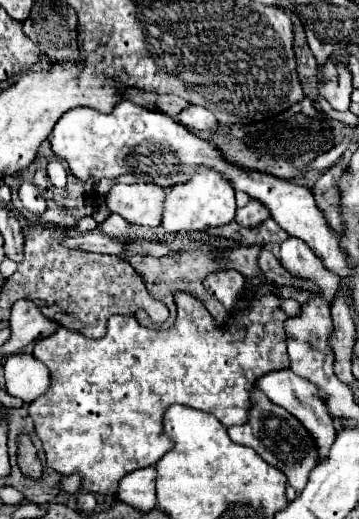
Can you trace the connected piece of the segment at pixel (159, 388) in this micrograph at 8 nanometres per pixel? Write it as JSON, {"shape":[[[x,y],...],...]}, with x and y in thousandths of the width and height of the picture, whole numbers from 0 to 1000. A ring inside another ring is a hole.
{"shape":[[[708,553],[696,561],[680,561],[674,572],[663,576],[663,588],[652,592],[652,603],[641,603],[635,611],[635,626],[596,626],[596,615],[585,611],[585,603],[574,599],[565,584],[552,576],[518,565],[493,565],[485,572],[490,588],[496,588],[496,611],[485,618],[485,626],[462,638],[435,638],[435,634],[407,634],[396,630],[373,611],[362,607],[312,607],[301,615],[295,626],[295,645],[284,653],[256,653],[240,649],[217,638],[195,638],[184,630],[162,630],[156,642],[145,642],[128,653],[100,657],[95,669],[95,688],[106,696],[117,696],[134,715],[139,715],[139,746],[123,761],[111,761],[100,773],[89,773],[89,780],[78,784],[78,796],[95,811],[100,823],[100,838],[111,842],[117,857],[123,857],[123,873],[128,873],[128,892],[162,908],[167,915],[223,915],[228,919],[228,942],[251,946],[251,950],[284,950],[284,954],[323,954],[329,946],[329,931],[351,911],[368,911],[379,904],[396,900],[418,900],[435,896],[435,888],[462,873],[462,865],[474,865],[474,846],[451,834],[451,796],[468,780],[501,776],[518,784],[540,784],[574,796],[591,796],[624,823],[646,823],[646,819],[669,819],[674,811],[685,811],[685,780],[696,776],[696,742],[708,742],[708,734],[730,723],[747,719],[752,711],[791,711],[802,707],[802,688],[797,688],[797,642],[791,642],[791,618],[797,618],[797,603],[780,595],[780,576],[758,565],[752,553]]]}

